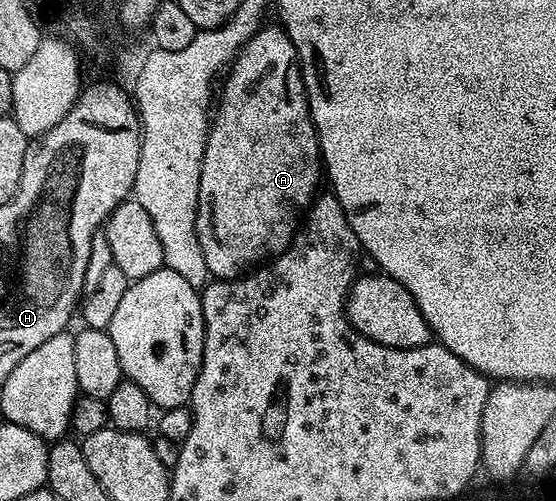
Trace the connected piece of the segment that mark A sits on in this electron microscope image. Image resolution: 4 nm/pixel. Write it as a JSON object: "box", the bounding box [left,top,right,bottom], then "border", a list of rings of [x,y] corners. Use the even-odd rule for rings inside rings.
{"box":[197,24,325,280],"border":[[[264,24],[259,27],[259,30],[253,37],[250,38],[244,44],[244,46],[237,51],[235,61],[231,63],[229,69],[226,71],[227,79],[223,82],[223,95],[218,95],[217,106],[219,102],[219,111],[214,111],[213,117],[209,122],[209,129],[207,131],[207,143],[205,144],[205,156],[201,160],[201,188],[199,189],[199,207],[197,208],[197,240],[201,240],[201,256],[205,256],[205,268],[207,269],[208,275],[215,280],[230,280],[238,278],[250,271],[252,268],[258,267],[260,264],[266,263],[268,260],[275,257],[277,254],[282,254],[286,250],[287,245],[295,238],[295,232],[301,225],[301,219],[304,217],[305,211],[310,207],[311,203],[315,201],[317,197],[317,191],[320,189],[319,178],[321,182],[321,175],[324,173],[325,167],[321,161],[321,155],[319,153],[319,137],[315,131],[315,125],[311,119],[311,109],[309,108],[309,100],[307,99],[307,89],[303,83],[303,71],[299,68],[299,57],[297,56],[297,48],[293,44],[293,40],[289,40],[287,31],[283,29],[282,25]]]}

